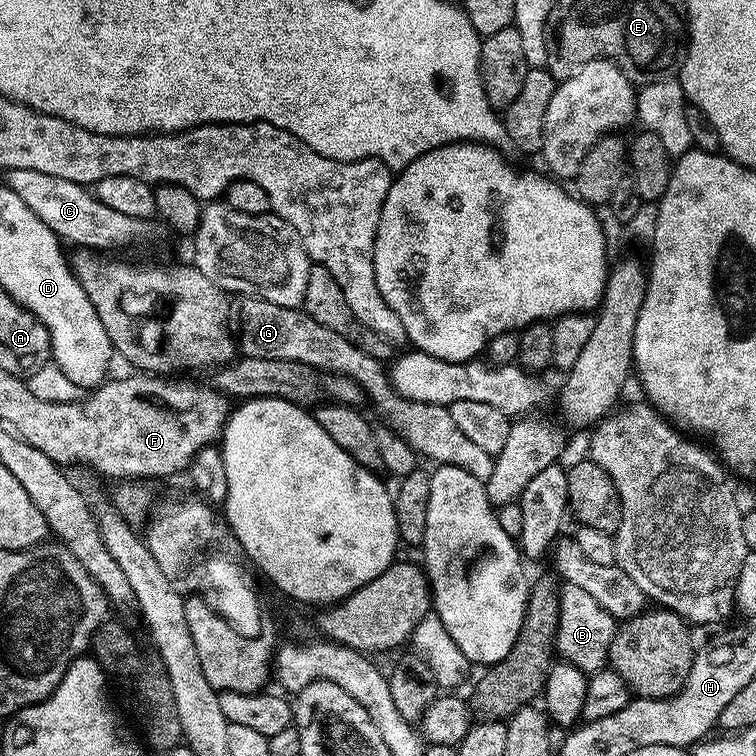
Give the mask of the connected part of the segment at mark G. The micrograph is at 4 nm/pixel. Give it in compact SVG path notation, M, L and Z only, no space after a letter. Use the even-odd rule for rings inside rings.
M243 297L238 308L238 348L243 357L270 358L271 360L290 361L292 364L306 365L308 368L315 368L326 374L350 377L368 395L371 394L373 406L384 416L385 423L393 431L400 433L400 436L412 449L423 459L424 457L434 460L437 465L448 464L458 466L466 470L479 480L486 480L487 475L493 472L493 455L475 445L470 438L463 434L462 430L454 423L454 418L450 417L447 405L414 403L409 397L397 396L391 391L391 377L383 364L383 361L370 358L368 354L354 346L352 342L347 342L342 334L335 333L334 330L327 329L326 326L319 325L318 322L310 318L303 309L277 306L272 302L256 297Z

